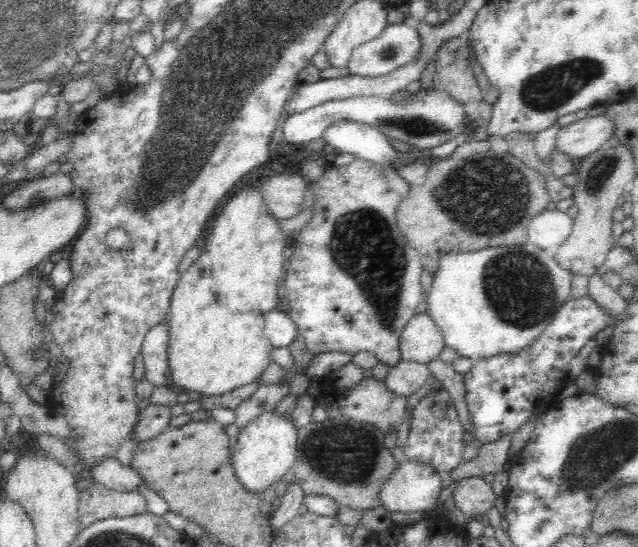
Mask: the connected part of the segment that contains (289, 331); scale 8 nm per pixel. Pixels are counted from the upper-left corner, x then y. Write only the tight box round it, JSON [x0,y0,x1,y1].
[264,307,298,347]

